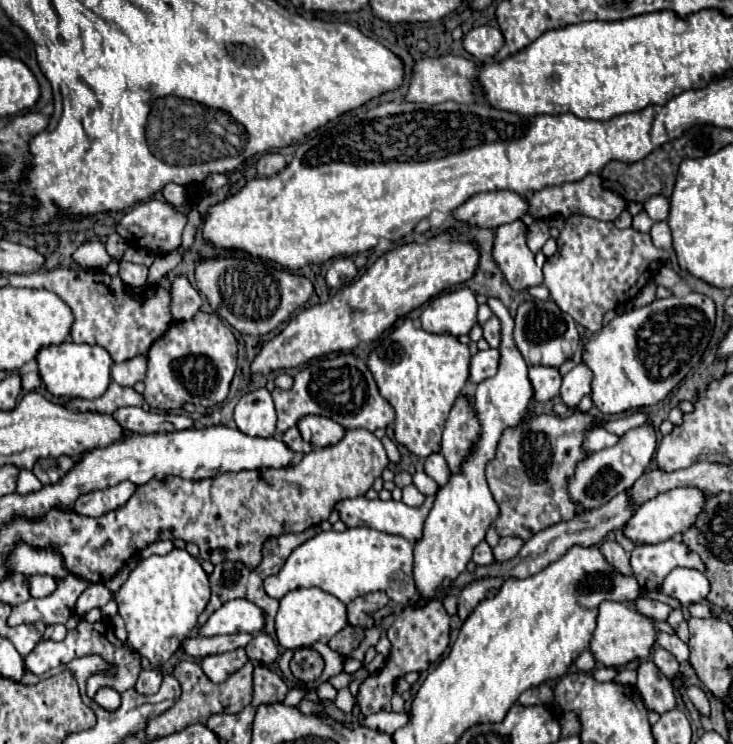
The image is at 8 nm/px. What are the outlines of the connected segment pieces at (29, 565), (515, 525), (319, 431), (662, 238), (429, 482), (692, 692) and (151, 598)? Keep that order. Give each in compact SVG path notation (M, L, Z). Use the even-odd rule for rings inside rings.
M26 544L18 546L10 560L10 572L24 572L24 574L48 574L56 580L62 580L68 572L62 566L62 558L52 548L30 548Z
M574 410L568 418L556 414L532 416L520 428L504 432L496 456L486 466L490 492L500 506L500 516L494 522L498 536L514 536L526 542L540 530L574 518L578 502L570 498L568 482L574 476L576 464L588 456L582 448L584 438L592 428L600 426L598 418Z
M304 416L298 422L298 430L312 448L332 446L344 436L344 428L324 416Z
M662 220L662 222L656 222L650 230L650 236L652 236L652 242L662 248L662 250L672 250L672 234L670 234L670 228L668 228L668 222Z
M416 472L414 476L412 476L412 484L422 492L422 494L434 494L436 492L436 488L438 488L438 484L428 476L428 474L424 474L424 472Z
M690 686L687 688L687 695L697 710L705 716L710 715L710 702L705 690L698 686Z
M174 548L166 556L148 556L138 562L128 580L116 592L118 614L126 622L128 640L140 656L148 658L152 668L160 668L182 646L182 642L196 628L198 616L210 600L208 576L200 562L186 550Z

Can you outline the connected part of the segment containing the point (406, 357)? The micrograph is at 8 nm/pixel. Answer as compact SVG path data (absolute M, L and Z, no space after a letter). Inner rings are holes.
M410 318L376 342L368 358L368 368L374 374L380 394L396 410L394 434L398 444L420 458L440 450L442 428L468 380L468 364L470 350L456 336L430 334L416 328Z

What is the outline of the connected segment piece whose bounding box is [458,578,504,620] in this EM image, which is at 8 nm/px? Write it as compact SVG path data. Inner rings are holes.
M482 578L482 580L474 580L472 584L468 584L458 594L458 616L460 616L460 620L466 620L478 602L496 596L502 582L504 582L502 578Z

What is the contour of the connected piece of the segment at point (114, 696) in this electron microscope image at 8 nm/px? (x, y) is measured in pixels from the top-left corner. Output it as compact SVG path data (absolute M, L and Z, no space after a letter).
M100 688L100 692L96 692L94 696L94 702L98 702L104 710L114 710L120 706L120 694L112 688Z

